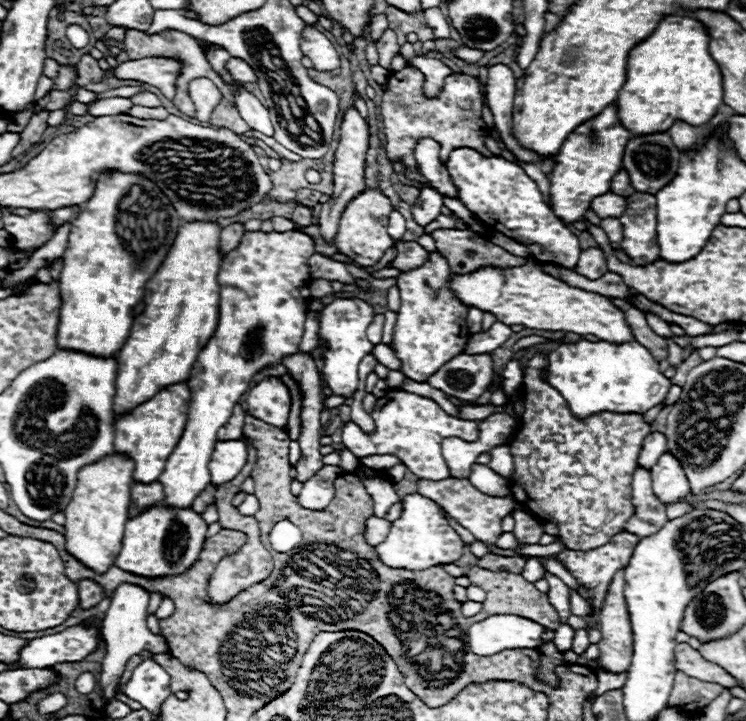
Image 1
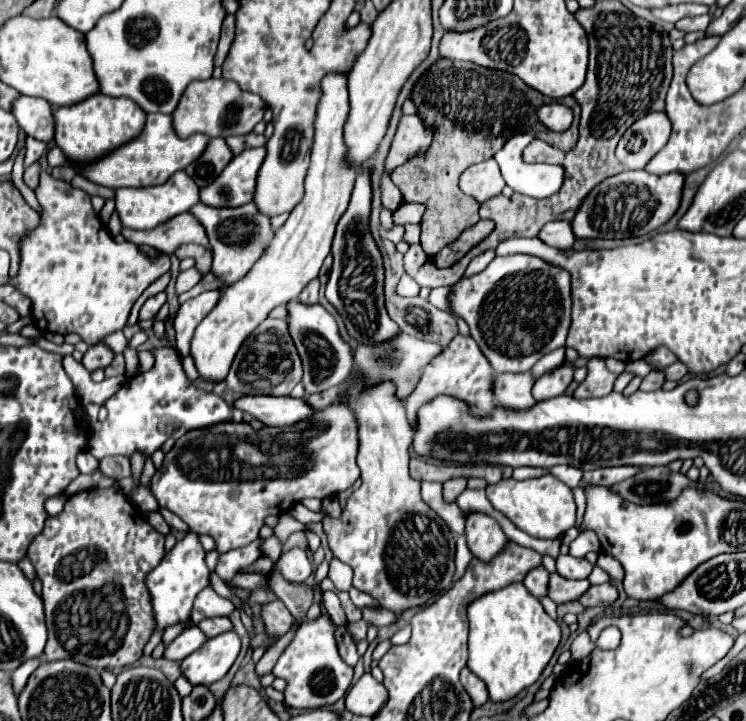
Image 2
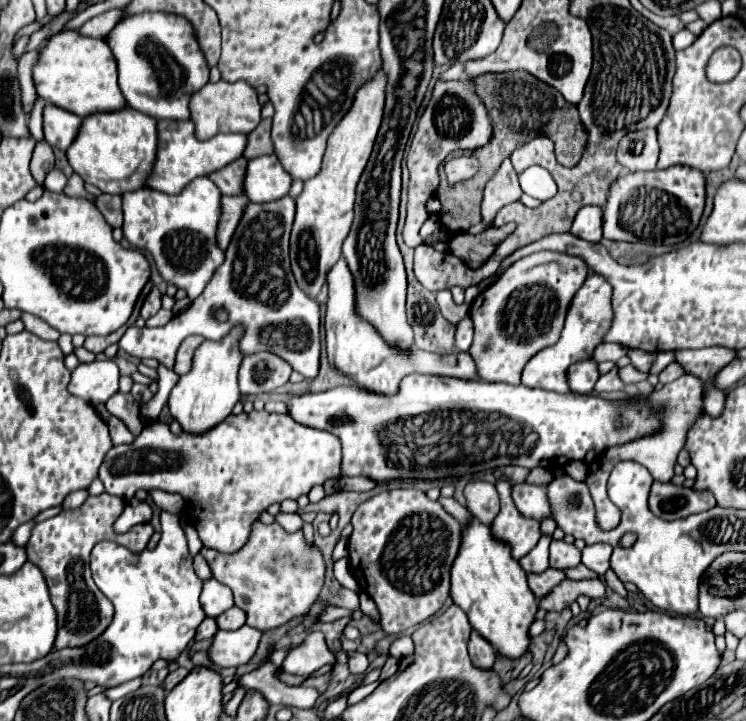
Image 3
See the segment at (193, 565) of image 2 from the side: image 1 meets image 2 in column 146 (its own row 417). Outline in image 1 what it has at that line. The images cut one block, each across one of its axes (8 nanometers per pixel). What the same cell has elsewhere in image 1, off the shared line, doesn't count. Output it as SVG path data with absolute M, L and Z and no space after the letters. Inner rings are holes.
M580 340L574 344L560 344L550 352L548 360L550 386L560 392L572 414L580 420L600 412L644 414L652 406L660 404L672 386L672 380L658 372L658 362L652 354L638 342L616 346L608 342Z

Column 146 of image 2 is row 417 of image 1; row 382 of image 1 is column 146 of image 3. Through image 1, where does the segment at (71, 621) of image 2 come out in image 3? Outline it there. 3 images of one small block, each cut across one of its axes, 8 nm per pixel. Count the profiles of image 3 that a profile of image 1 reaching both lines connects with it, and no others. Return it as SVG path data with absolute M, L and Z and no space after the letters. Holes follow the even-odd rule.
M110 494L88 496L88 500L76 510L64 510L54 518L48 518L32 528L32 536L26 544L26 554L32 564L40 568L48 584L50 600L58 614L56 650L82 648L104 634L114 616L112 602L98 590L90 574L90 552L102 540L114 540L126 546L130 552L142 552L148 546L154 528L150 524L136 524L124 534L114 532L116 518L124 512L124 500Z

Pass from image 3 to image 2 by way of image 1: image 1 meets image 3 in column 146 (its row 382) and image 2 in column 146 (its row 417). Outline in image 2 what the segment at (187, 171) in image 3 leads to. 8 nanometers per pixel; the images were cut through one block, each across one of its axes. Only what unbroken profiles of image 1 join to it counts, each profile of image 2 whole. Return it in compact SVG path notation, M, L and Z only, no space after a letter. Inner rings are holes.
M148 116L142 134L136 140L110 152L100 162L94 162L94 164L82 166L82 168L76 166L76 170L80 174L86 174L92 182L108 186L112 190L146 188L146 186L164 184L174 172L190 166L194 160L198 160L198 156L202 156L202 152L206 150L206 144L208 144L206 134L194 134L184 140L178 138L178 134L172 126L172 116Z

